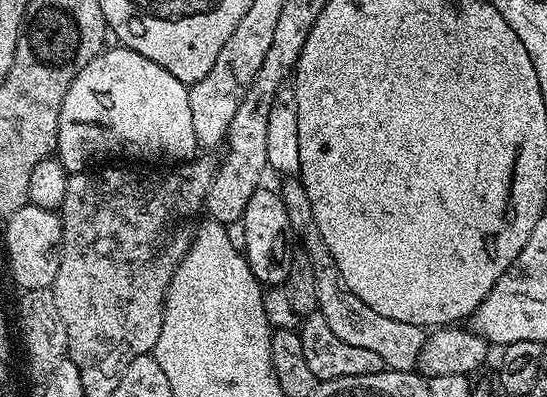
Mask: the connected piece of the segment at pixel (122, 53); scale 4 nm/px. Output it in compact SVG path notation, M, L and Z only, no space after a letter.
M126 48L104 49L103 53L98 54L85 68L81 68L81 72L77 72L77 76L73 80L73 84L69 84L69 88L63 97L61 104L61 112L59 113L59 135L57 136L57 157L68 172L68 175L82 174L88 169L89 164L95 164L98 158L107 158L103 160L115 160L119 154L119 150L143 150L139 158L140 163L155 164L160 158L163 162L177 162L181 158L196 157L197 143L195 141L195 133L193 132L193 112L189 109L189 86L188 83L177 80L177 76L173 76L169 72L165 72L165 68L161 68L161 64L153 64L153 60L149 60L145 56L141 56L137 52Z

